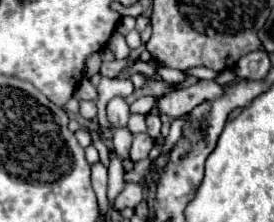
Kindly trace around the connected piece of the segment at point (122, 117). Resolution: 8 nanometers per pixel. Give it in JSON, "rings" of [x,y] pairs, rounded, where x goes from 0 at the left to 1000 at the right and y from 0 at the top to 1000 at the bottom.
{"rings":[[[412,437],[398,464],[391,464],[391,536],[405,554],[405,572],[464,572],[464,545],[471,545],[471,473],[456,464],[449,437]]]}

